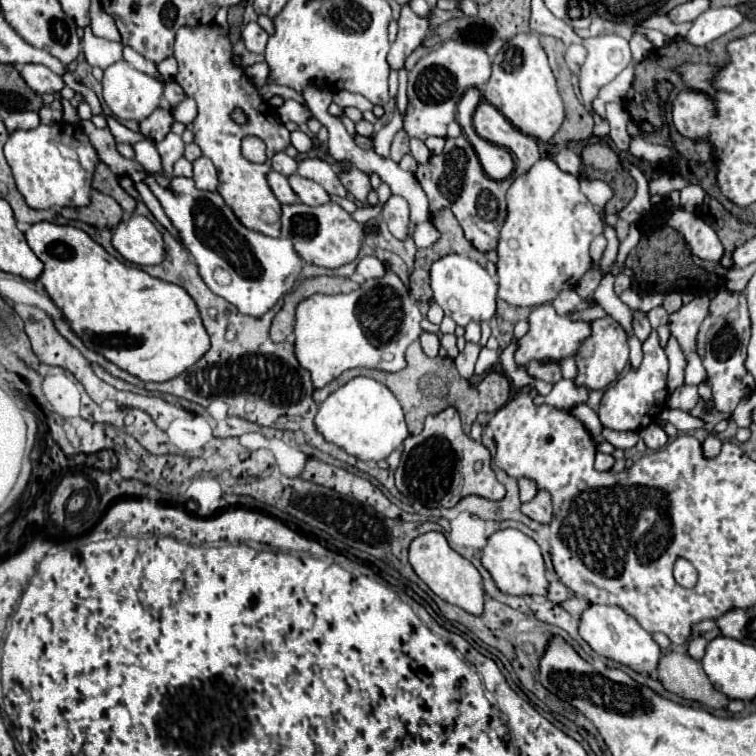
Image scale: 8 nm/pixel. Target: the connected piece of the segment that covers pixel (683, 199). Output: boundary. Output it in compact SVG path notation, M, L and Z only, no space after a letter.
M688 185L686 189L680 191L680 207L684 211L694 211L698 205L702 205L704 199L704 189L700 185Z

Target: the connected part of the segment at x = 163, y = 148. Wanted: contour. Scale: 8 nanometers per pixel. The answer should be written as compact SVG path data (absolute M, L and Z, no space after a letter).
M170 131L160 143L156 143L156 149L158 149L160 157L162 157L164 173L172 175L172 165L184 155L184 141L180 139L180 135Z

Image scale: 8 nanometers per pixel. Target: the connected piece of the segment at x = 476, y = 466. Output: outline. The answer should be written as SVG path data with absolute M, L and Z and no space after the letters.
M454 407L438 415L428 415L424 431L404 441L402 461L396 469L396 487L404 497L420 501L426 507L454 507L466 495L480 495L492 501L500 501L506 495L504 485L498 483L490 467L488 449L462 431Z

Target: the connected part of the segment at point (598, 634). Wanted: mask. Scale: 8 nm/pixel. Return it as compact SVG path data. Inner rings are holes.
M590 605L580 619L580 637L602 657L614 659L638 673L656 671L660 659L660 645L652 639L648 631L640 627L640 623L628 615L624 609L616 605Z

